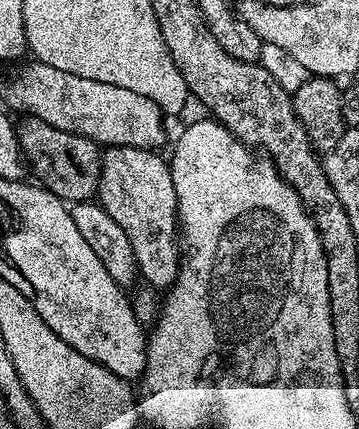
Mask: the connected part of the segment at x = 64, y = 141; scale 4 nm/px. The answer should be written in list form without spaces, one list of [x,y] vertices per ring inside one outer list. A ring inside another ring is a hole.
[[[24,116],[21,121],[16,124],[16,138],[27,171],[33,172],[43,187],[65,202],[92,200],[100,187],[102,152],[98,145],[90,138],[58,130],[58,126],[50,126],[50,122],[42,122],[36,116]]]

